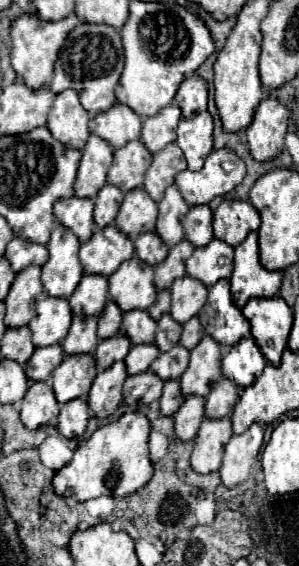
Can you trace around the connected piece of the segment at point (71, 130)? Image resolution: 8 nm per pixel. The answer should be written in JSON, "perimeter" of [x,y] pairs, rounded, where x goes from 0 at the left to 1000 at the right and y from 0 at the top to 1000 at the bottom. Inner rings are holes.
{"perimeter":[[[221,157],[187,168],[161,200],[161,228],[181,246],[221,260],[281,263],[301,239],[294,214],[301,200],[274,189],[268,168],[254,168],[254,161]]]}

